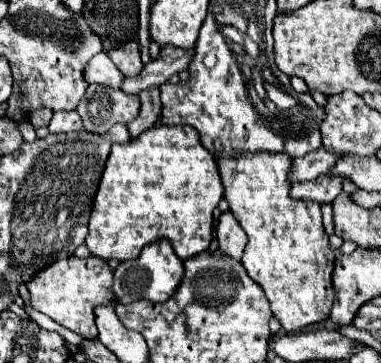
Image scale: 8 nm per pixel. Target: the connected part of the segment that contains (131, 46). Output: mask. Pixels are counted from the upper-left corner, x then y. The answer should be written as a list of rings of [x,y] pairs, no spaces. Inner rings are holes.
[[[129,41],[123,47],[113,49],[113,53],[109,53],[109,57],[125,77],[137,77],[143,69],[137,41]]]

